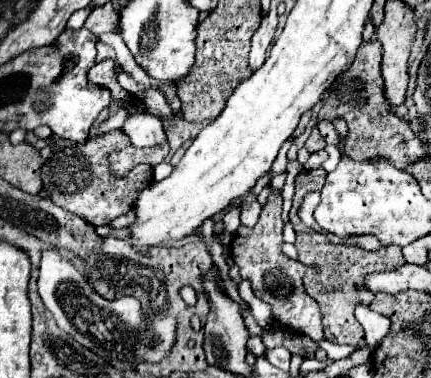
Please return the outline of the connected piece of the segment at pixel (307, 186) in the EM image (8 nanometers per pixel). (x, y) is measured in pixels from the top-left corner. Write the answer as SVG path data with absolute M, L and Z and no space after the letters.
M315 168L315 170L303 170L297 180L295 180L295 200L293 200L293 208L289 212L289 218L293 222L293 226L303 226L303 224L297 224L299 222L299 208L301 208L301 202L303 198L309 194L309 192L319 192L325 184L325 168Z

